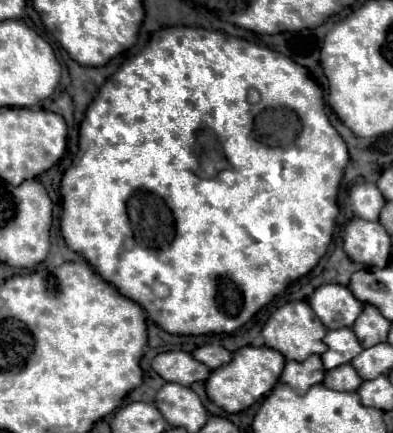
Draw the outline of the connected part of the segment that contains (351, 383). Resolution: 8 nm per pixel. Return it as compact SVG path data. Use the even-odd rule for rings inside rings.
M343 364L339 368L327 370L325 380L323 380L323 384L329 390L337 390L337 392L355 392L361 382L363 380L355 372L355 368L351 368L351 364Z

